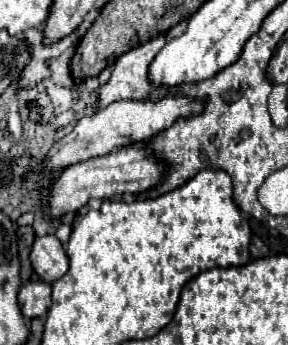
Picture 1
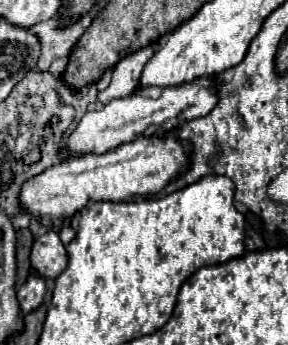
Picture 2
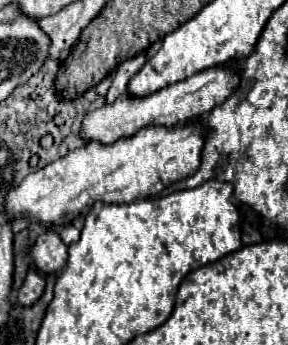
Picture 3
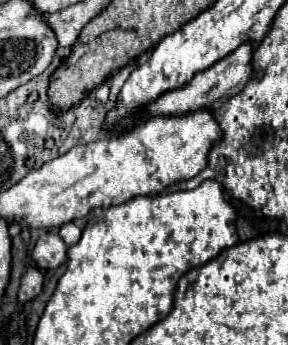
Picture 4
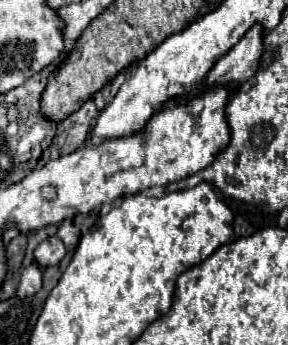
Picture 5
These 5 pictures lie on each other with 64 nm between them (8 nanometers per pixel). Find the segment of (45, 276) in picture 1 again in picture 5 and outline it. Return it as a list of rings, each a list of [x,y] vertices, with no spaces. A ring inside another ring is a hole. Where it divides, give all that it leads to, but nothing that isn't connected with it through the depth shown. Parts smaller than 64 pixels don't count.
[[[48,236],[36,250],[34,250],[34,256],[36,256],[36,262],[46,268],[46,266],[54,266],[58,264],[66,254],[66,248],[62,244],[62,240],[58,236]]]

